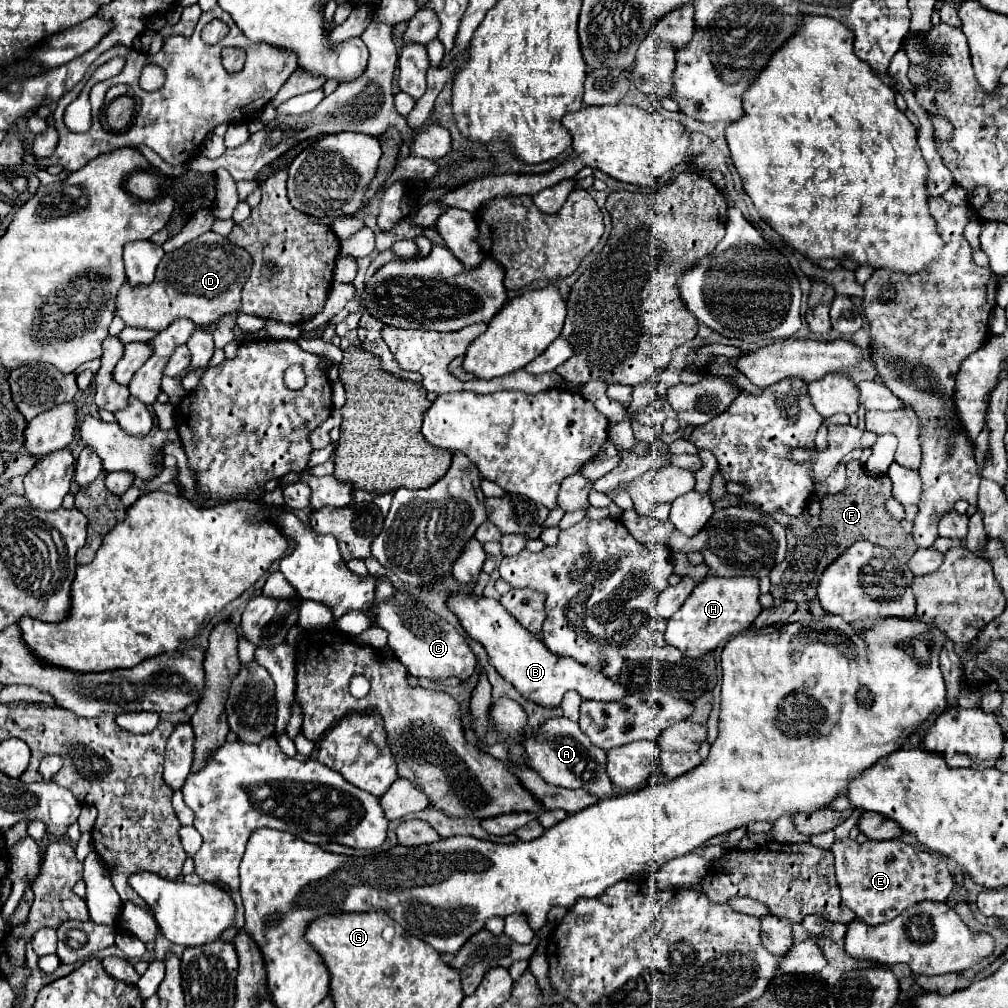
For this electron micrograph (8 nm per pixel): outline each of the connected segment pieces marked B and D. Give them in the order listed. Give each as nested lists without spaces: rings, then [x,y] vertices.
[[[458,593],[448,601],[448,607],[456,613],[468,635],[484,645],[490,663],[496,667],[496,671],[506,681],[510,681],[526,699],[542,707],[548,709],[560,707],[566,691],[578,691],[582,699],[592,701],[618,701],[628,695],[628,689],[618,681],[602,677],[598,671],[580,665],[570,657],[558,657],[550,653],[548,647],[542,643],[542,639],[530,635],[524,627],[518,627],[512,615],[494,599]]]
[[[214,231],[200,235],[178,251],[166,253],[158,265],[154,283],[146,287],[130,287],[126,281],[116,295],[116,315],[128,327],[162,331],[174,319],[184,317],[196,325],[214,323],[222,313],[236,313],[242,285],[246,283],[246,267],[250,275],[252,257],[232,245],[226,237]]]

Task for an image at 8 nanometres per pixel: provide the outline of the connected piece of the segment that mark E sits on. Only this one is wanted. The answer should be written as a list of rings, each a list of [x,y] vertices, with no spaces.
[[[840,839],[832,845],[836,879],[842,891],[842,901],[850,907],[858,919],[878,925],[886,923],[904,909],[920,901],[946,901],[954,889],[952,875],[946,861],[930,853],[928,849],[906,845],[898,839],[892,841],[866,841],[856,843],[852,839]]]

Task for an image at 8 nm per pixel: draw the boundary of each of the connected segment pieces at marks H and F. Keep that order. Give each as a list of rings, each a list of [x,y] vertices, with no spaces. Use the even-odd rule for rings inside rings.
[[[706,577],[702,583],[694,587],[684,605],[668,619],[668,629],[664,639],[668,645],[682,651],[684,657],[698,659],[710,651],[714,651],[722,641],[730,635],[746,631],[758,613],[762,611],[758,603],[758,579],[754,577]]]
[[[850,461],[848,463],[848,487],[838,495],[826,495],[822,499],[820,517],[810,517],[808,513],[800,519],[784,517],[780,513],[772,515],[780,525],[784,525],[786,537],[788,537],[786,559],[770,571],[770,581],[772,581],[770,593],[774,595],[774,599],[792,599],[796,603],[814,599],[816,585],[818,585],[822,571],[858,539],[868,539],[870,543],[886,547],[902,563],[908,563],[908,559],[916,551],[916,545],[912,541],[912,535],[904,533],[900,521],[894,519],[884,509],[884,501],[892,495],[890,489],[892,489],[892,483],[888,475],[870,477],[866,475],[860,461]]]

